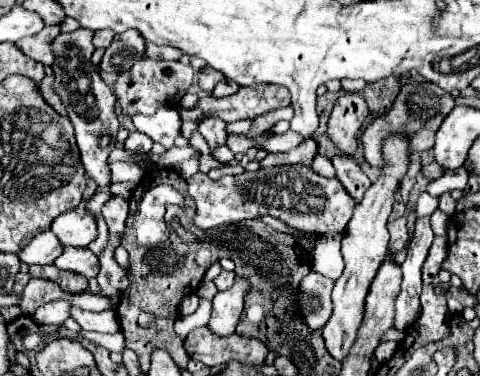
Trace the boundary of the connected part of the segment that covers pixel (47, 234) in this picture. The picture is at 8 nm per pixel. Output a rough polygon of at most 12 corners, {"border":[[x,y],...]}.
{"border":[[43,231],[19,253],[29,265],[51,265],[63,243]]}

